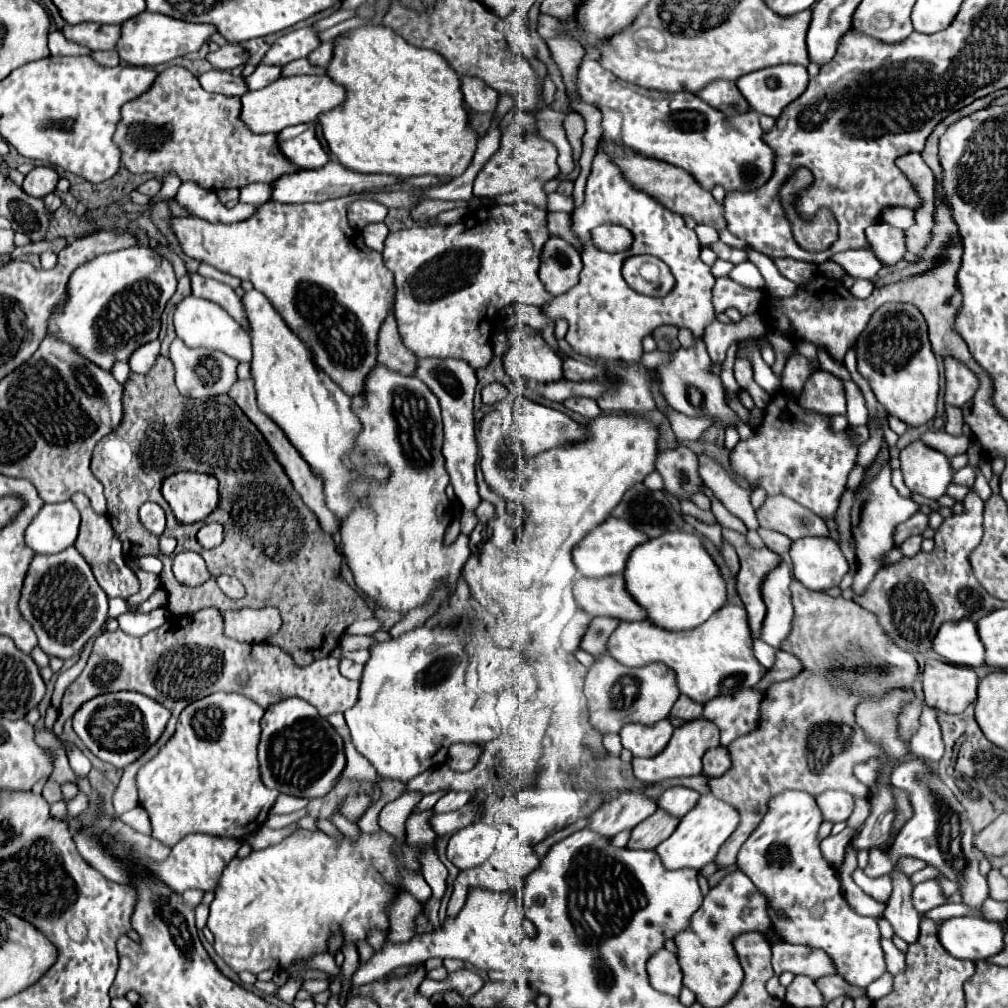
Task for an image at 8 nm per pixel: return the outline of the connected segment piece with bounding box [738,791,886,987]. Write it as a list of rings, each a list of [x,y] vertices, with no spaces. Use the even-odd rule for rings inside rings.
[[[784,791],[770,801],[770,809],[764,815],[762,823],[754,829],[748,841],[742,845],[738,853],[738,867],[754,881],[758,891],[770,899],[770,919],[774,919],[772,927],[778,937],[792,945],[806,945],[814,949],[826,951],[830,955],[836,975],[840,975],[846,983],[856,987],[868,987],[880,975],[886,973],[884,953],[880,947],[880,929],[874,917],[858,915],[842,893],[842,883],[834,867],[828,865],[820,851],[818,827],[822,823],[820,809],[814,799],[810,799],[804,791]]]

